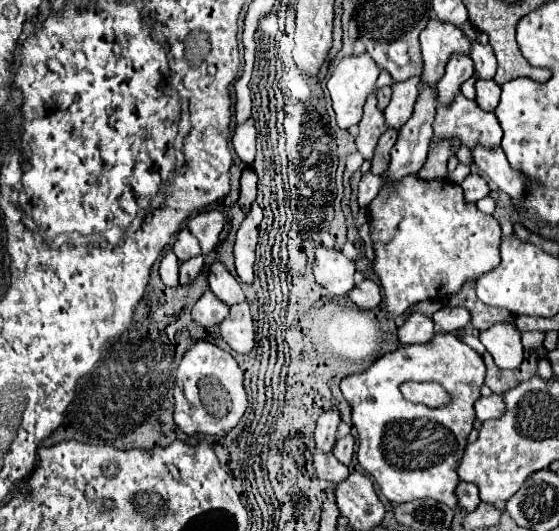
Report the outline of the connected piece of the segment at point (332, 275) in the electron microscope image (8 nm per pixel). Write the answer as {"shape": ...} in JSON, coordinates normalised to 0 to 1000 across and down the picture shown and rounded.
{"shape":[[[569,465],[562,492],[562,522],[594,556],[623,556],[633,540],[633,492],[626,492],[612,473]]]}

